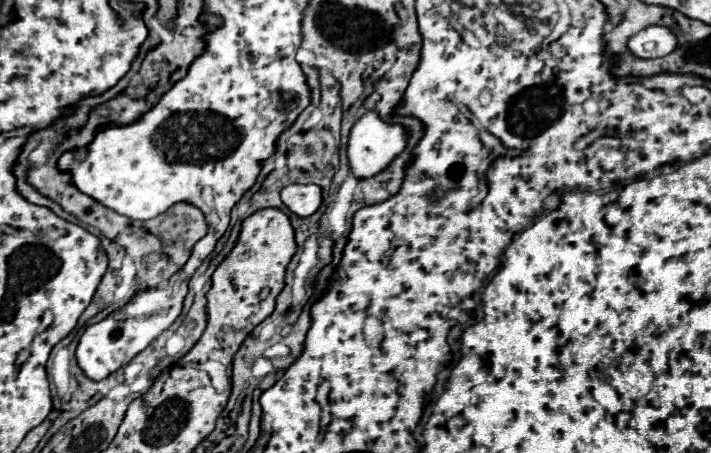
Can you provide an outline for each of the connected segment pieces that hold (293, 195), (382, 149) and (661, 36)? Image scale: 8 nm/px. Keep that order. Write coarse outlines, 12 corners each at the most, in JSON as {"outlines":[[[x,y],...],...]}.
{"outlines":[[[290,184],[282,202],[300,218],[322,204],[318,184]],[[366,112],[350,130],[356,178],[382,172],[410,130]],[[648,26],[628,48],[642,58],[660,58],[678,40],[666,26]]]}

